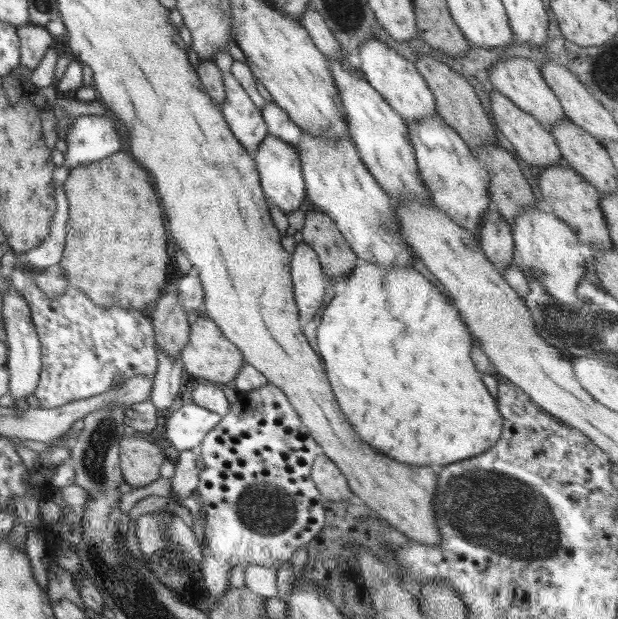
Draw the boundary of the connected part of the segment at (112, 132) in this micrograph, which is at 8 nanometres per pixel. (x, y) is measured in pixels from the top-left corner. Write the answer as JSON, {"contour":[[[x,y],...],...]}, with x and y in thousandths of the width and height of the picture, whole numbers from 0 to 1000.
{"contour":[[[176,186],[120,189],[107,218],[105,265],[120,273],[134,263],[162,260],[194,246],[197,228],[186,208],[186,192]]]}

